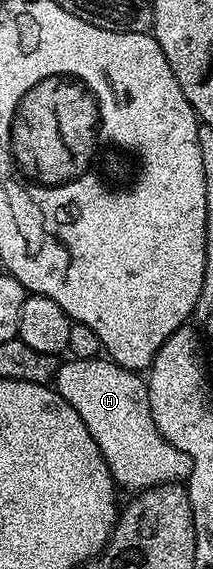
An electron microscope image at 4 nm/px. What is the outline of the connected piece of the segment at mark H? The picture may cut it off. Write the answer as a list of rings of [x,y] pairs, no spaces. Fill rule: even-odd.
[[[99,356],[97,358],[70,358],[58,366],[53,378],[53,386],[58,394],[77,410],[85,423],[85,429],[97,441],[101,449],[101,457],[105,457],[105,465],[109,465],[109,473],[116,484],[130,493],[150,491],[157,487],[165,487],[169,483],[182,484],[191,475],[191,458],[181,449],[169,445],[165,437],[157,429],[153,421],[152,410],[149,409],[149,393],[146,380],[138,373],[125,370],[111,359]]]

